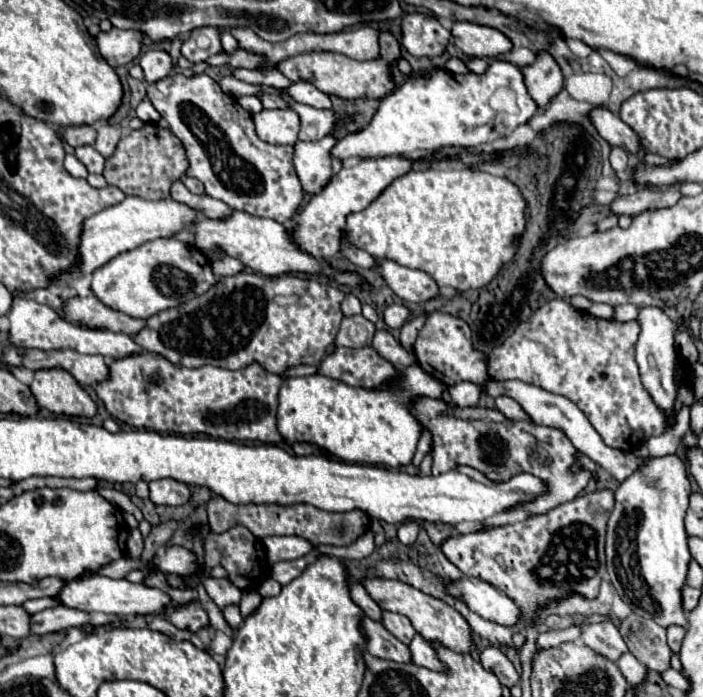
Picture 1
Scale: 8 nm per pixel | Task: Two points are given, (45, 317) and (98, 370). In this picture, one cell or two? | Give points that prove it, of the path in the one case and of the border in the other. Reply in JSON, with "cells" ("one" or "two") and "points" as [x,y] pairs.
{"cells":"two","points":[[12,346],[20,349],[39,349],[46,351],[71,349],[76,350],[81,354],[104,356],[107,360],[109,360]]}

